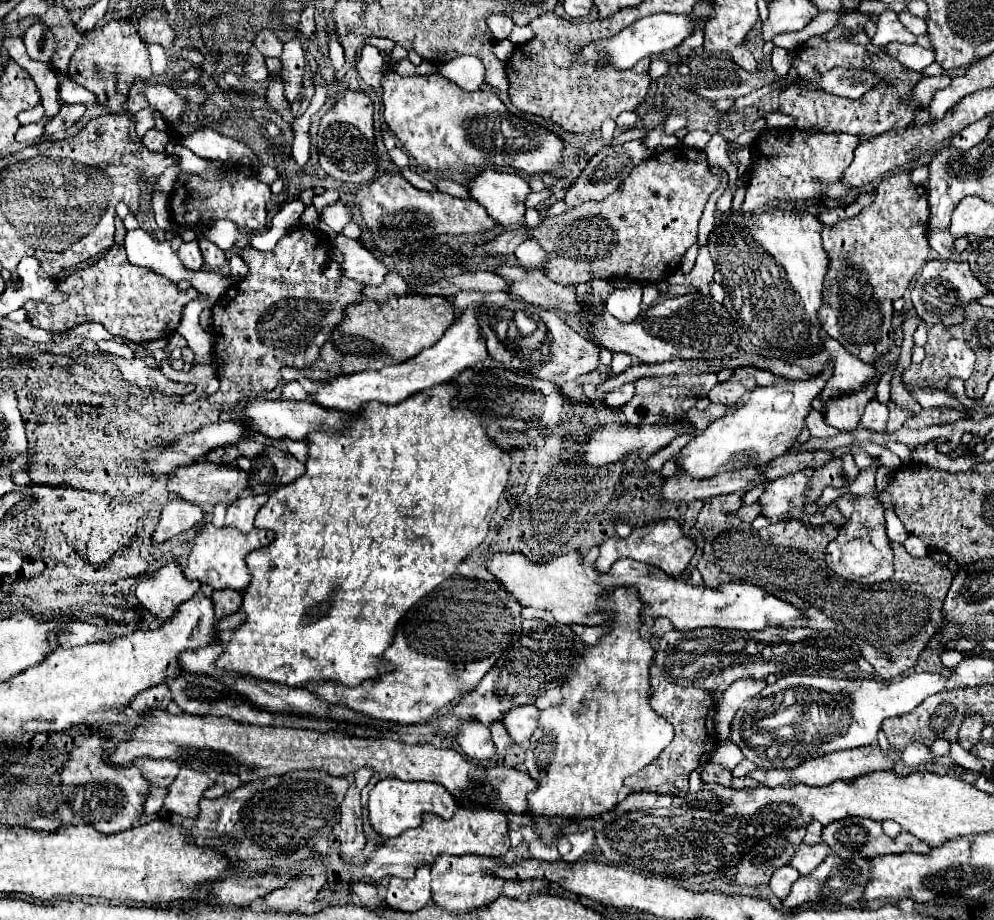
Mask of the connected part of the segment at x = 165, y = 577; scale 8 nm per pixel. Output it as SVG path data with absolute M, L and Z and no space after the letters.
M171 560L151 578L141 580L135 594L153 616L171 618L177 610L177 604L189 600L199 586L199 582L191 582L183 576L183 568L177 560Z

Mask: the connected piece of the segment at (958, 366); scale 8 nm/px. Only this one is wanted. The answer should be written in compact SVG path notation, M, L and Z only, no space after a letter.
M953 338L947 342L947 354L941 366L951 378L969 380L969 376L975 372L975 354L965 340Z

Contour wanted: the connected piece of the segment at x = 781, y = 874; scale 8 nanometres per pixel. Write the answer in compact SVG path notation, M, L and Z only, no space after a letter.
M783 866L783 868L777 868L769 880L769 886L773 890L773 894L781 900L785 900L789 896L789 890L791 890L791 884L799 878L799 872L793 870L791 866Z

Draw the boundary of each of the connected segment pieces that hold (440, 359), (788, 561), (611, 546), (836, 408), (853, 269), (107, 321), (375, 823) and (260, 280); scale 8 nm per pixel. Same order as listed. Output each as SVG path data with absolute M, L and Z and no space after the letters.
M471 306L469 310L465 310L465 314L455 320L447 332L443 334L443 338L433 344L431 348L419 352L417 356L409 358L407 362L395 364L395 366L385 366L381 370L365 370L365 372L355 372L349 376L337 376L337 378L329 378L323 388L309 392L309 398L327 408L327 410L341 410L341 412L353 412L359 410L363 404L367 402L381 402L381 404L397 404L403 402L405 398L413 396L419 390L425 388L433 388L437 384L445 384L451 378L455 378L457 374L461 374L467 368L473 368L477 362L487 358L487 348L485 348L485 340L481 342L481 332L477 326L477 310Z
M747 486L737 494L709 498L699 512L697 530L703 534L703 554L697 568L705 586L717 590L721 582L753 582L777 594L777 598L785 598L785 602L805 614L805 620L795 622L797 626L847 634L861 646L863 658L883 680L905 674L915 666L919 652L943 630L945 614L941 614L941 606L953 580L949 568L931 558L913 558L903 545L890 542L895 574L891 580L873 586L875 592L871 594L869 588L865 590L865 586L847 582L829 572L823 556L829 540L837 536L837 526L811 528L793 518L779 526L755 530L741 522L735 514L751 488L753 486Z
M659 520L659 522L651 522L647 526L635 528L633 534L629 538L609 538L601 544L601 554L595 562L595 568L599 572L607 572L617 560L621 558L633 558L651 566L657 566L659 570L663 570L665 574L673 576L673 578L681 578L683 572L687 570L693 554L697 552L697 544L693 538L685 536L681 526L675 520Z
M873 382L873 386L865 386L865 390L857 390L857 394L845 394L845 398L833 398L833 402L827 402L825 422L841 432L855 430L865 404L875 398L875 386L877 382Z
M909 170L885 178L873 188L873 202L867 204L857 216L845 218L833 226L823 226L823 248L829 256L829 272L825 274L825 304L821 306L821 328L843 344L849 354L863 362L877 362L887 354L895 332L891 330L891 314L895 298L901 298L913 280L915 272L929 260L931 246L927 244L927 190L909 180Z
M121 244L109 248L95 264L71 272L65 280L59 282L59 288L67 294L63 304L47 306L29 300L23 306L33 326L49 332L63 332L85 322L99 322L113 336L123 336L131 342L171 336L177 330L185 304L197 298L195 290L181 292L171 280L155 274L153 270L133 266L127 260L125 248Z
M385 778L375 784L375 788L369 794L369 820L377 834L383 838L399 836L403 830L421 826L423 812L435 812L441 818L451 818L457 808L457 800L441 788L441 784L429 784L429 782L403 782L399 778Z
M299 226L297 230L287 232L271 252L259 252L251 246L239 252L239 256L247 262L249 272L241 282L235 282L225 296L219 298L219 304L213 306L213 348L215 348L215 364L221 380L221 390L225 398L225 411L236 412L235 419L241 418L249 396L273 392L281 382L281 368L305 368L317 356L321 346L327 342L335 326L345 318L345 308L361 300L363 284L357 284L349 278L339 278L331 282L323 276L323 268L327 262L329 238L321 232Z

